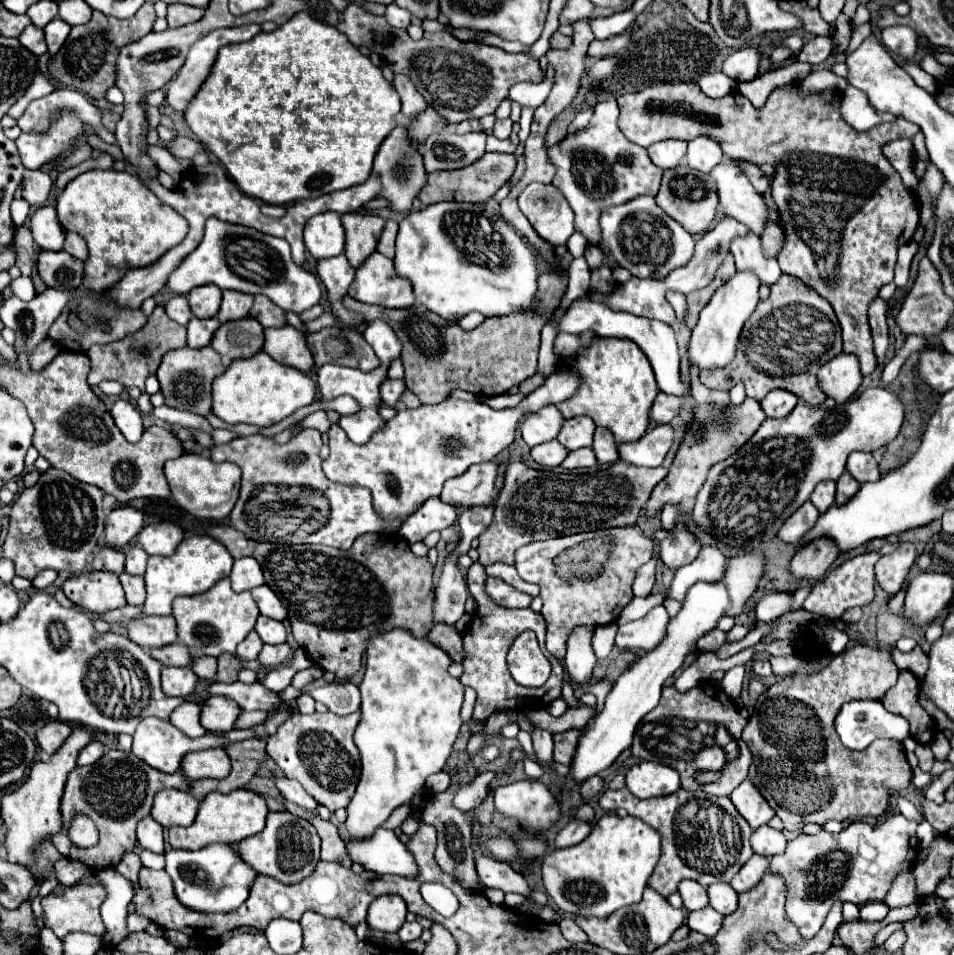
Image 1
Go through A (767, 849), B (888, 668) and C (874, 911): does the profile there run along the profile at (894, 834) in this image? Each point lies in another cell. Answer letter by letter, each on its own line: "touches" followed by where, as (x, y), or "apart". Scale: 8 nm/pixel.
A: touches (780, 853)
B: touches (854, 820)
C: touches (871, 901)

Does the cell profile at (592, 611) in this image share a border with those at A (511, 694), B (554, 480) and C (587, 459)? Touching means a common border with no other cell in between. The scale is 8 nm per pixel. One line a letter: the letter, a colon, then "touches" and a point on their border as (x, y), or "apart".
A: touches (546, 638)
B: touches (592, 531)
C: apart

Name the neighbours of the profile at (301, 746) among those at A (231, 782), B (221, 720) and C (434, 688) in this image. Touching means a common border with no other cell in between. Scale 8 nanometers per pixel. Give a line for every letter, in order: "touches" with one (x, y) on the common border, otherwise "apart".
A: touches (265, 746)
B: apart
C: touches (359, 756)

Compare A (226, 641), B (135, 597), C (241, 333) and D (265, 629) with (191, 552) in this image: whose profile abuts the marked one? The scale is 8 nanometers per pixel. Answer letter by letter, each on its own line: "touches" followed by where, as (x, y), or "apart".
A: touches (196, 594)
B: touches (145, 590)
C: apart
D: apart

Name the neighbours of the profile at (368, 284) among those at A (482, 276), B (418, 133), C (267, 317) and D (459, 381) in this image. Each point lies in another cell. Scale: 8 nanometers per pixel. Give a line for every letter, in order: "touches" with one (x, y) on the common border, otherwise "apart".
A: touches (404, 278)
B: apart
C: apart
D: touches (378, 304)

